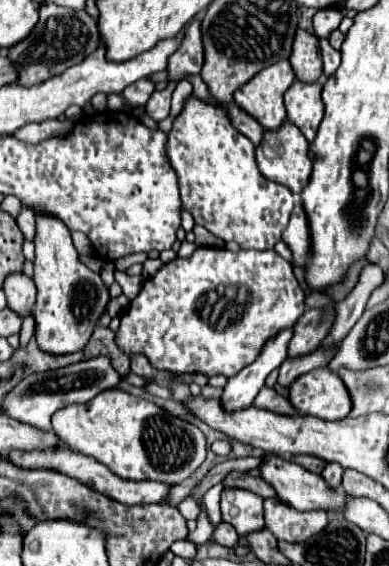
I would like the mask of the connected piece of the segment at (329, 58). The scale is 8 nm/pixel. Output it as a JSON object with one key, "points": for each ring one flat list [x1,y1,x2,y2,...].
{"points":[[321,39,319,45,321,45,321,55,323,55,323,75,331,77,341,65,341,53,335,51,327,39]]}

